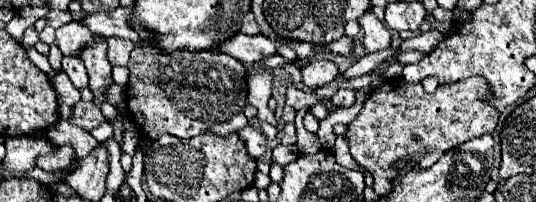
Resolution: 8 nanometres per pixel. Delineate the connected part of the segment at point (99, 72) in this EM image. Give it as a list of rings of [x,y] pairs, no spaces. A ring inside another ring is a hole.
[[[97,39],[93,45],[87,45],[81,49],[79,55],[89,71],[89,87],[95,93],[95,103],[105,103],[103,89],[107,89],[113,79],[111,79],[111,63],[107,59],[107,41]]]

